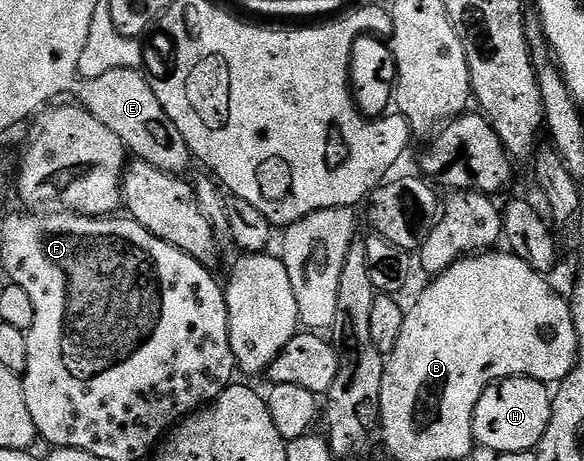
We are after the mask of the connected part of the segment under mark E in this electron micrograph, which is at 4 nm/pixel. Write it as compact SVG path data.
M103 70L87 78L77 87L78 98L83 110L92 112L104 128L112 128L116 136L125 144L127 151L137 161L147 162L169 174L181 175L192 163L190 149L186 146L184 136L180 136L180 128L168 120L168 112L156 100L156 92L152 92L150 79L142 70Z

